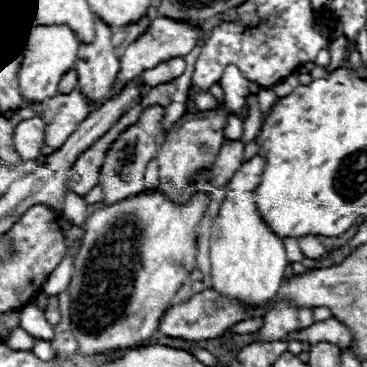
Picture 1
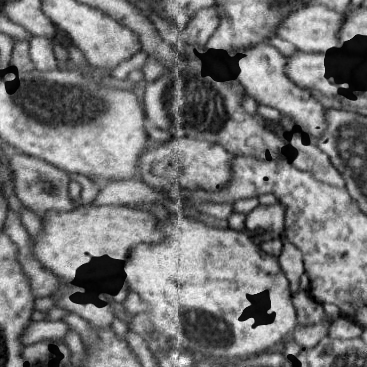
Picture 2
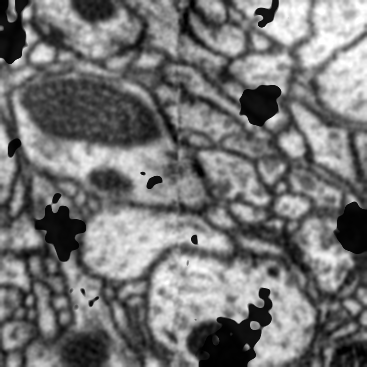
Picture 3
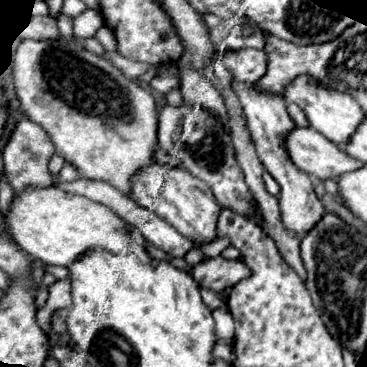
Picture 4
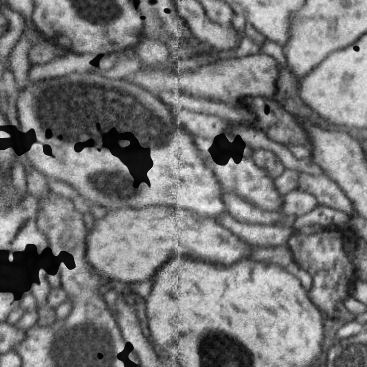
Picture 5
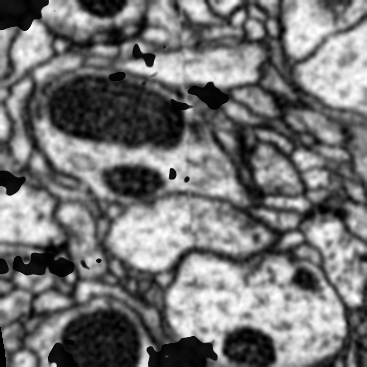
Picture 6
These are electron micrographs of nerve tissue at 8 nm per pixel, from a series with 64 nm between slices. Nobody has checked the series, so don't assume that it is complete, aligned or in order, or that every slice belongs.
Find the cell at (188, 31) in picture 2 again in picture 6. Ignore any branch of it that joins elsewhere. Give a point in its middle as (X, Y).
(224, 0)

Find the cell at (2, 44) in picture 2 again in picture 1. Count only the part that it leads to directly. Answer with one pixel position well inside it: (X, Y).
(19, 339)

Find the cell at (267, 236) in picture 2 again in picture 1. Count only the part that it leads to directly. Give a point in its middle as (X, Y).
(234, 82)

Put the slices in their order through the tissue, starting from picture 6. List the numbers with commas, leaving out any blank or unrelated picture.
6, 5, 3, 1, 4, 2

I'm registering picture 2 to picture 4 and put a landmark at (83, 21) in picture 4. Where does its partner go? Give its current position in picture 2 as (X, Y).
(39, 46)

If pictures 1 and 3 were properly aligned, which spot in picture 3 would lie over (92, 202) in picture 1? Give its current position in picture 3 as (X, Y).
(150, 82)

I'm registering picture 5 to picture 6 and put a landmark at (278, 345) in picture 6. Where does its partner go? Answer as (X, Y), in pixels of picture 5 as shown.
(259, 362)

